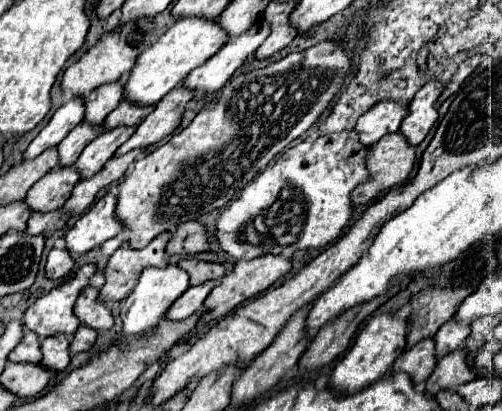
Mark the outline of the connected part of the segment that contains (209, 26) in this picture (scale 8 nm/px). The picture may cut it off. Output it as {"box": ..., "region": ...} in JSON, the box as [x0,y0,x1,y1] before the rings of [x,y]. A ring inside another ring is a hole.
{"box":[122,18,226,106],"region":[[[180,18],[172,28],[168,28],[150,48],[146,48],[124,84],[122,98],[134,106],[154,106],[158,104],[174,86],[178,86],[194,68],[204,64],[214,56],[226,42],[226,34],[216,26],[214,20],[204,18]]]}

